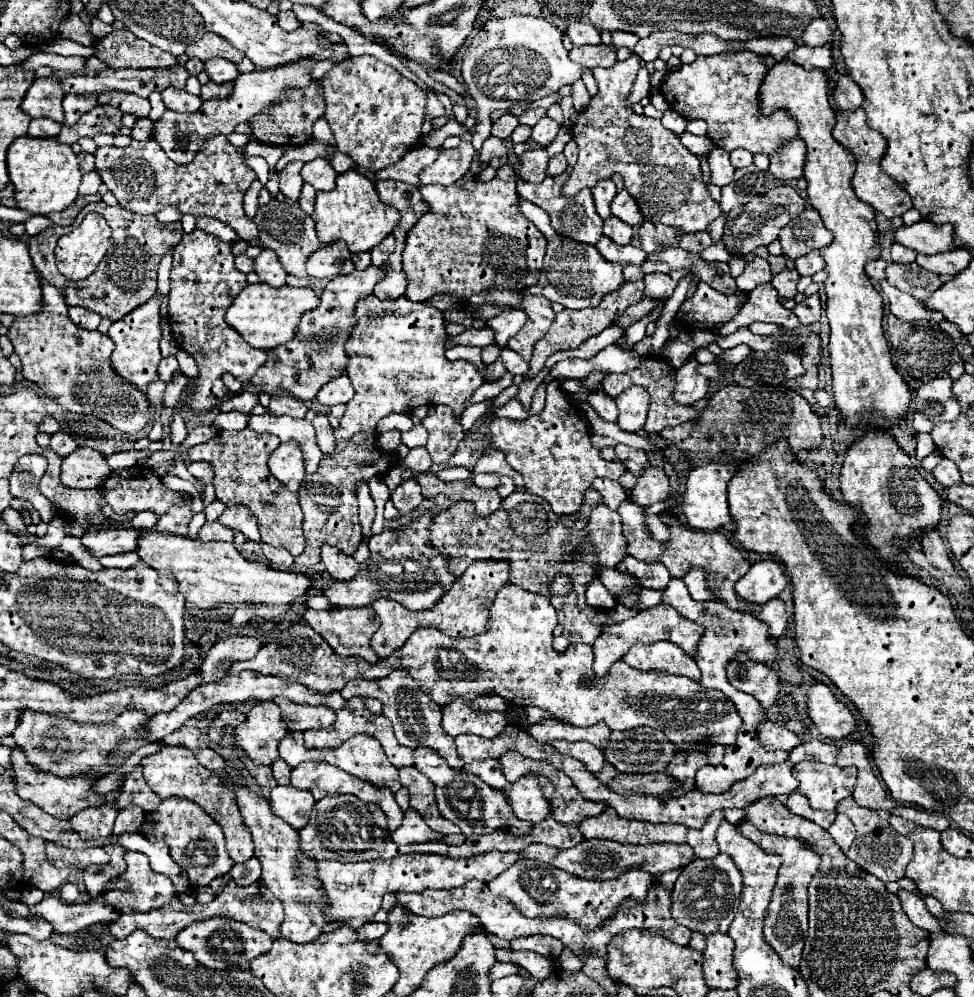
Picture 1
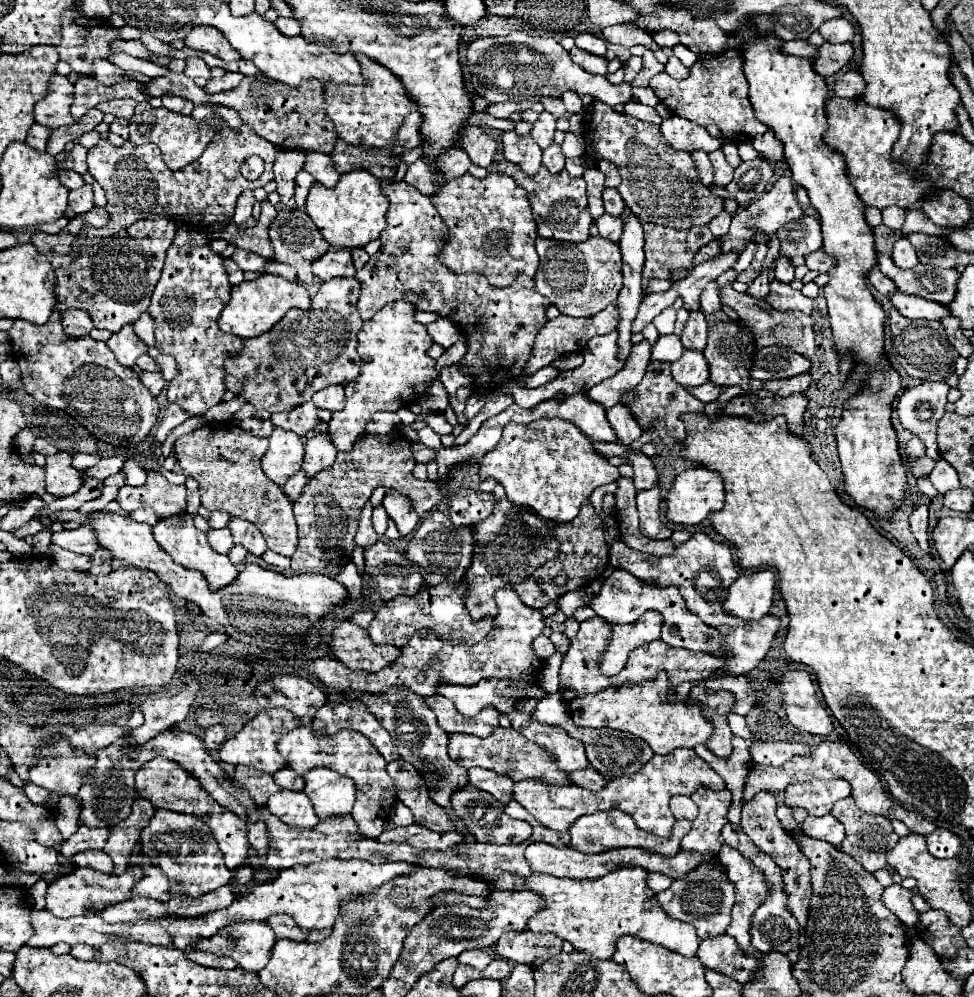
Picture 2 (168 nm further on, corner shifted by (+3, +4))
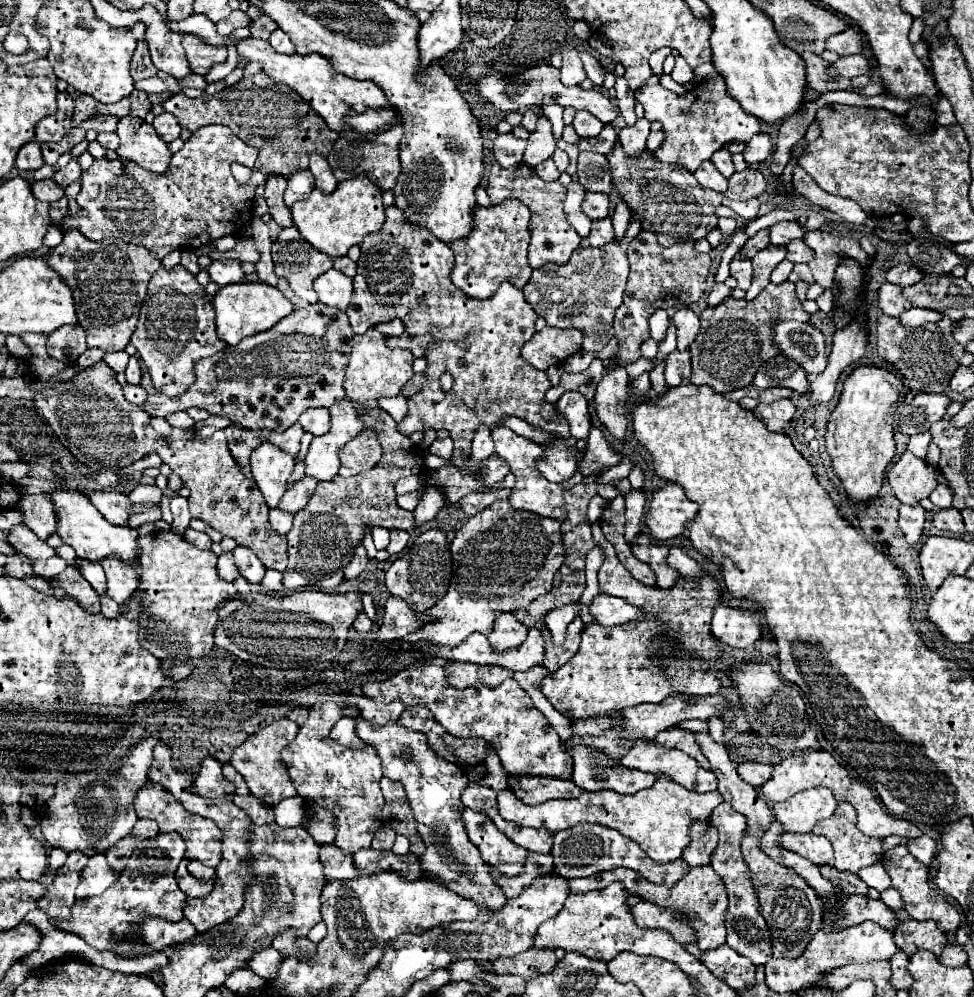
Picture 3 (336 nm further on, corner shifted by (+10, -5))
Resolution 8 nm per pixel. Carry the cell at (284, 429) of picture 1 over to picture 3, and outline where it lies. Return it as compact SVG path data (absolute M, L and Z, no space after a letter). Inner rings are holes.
M273 507L271 513L269 513L269 521L271 521L271 525L273 525L281 535L285 535L285 533L291 529L293 513L283 511L283 509L279 509L279 507Z

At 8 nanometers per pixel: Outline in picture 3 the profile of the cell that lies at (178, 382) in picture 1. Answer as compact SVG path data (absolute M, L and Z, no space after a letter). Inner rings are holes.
M127 383L127 385L123 385L123 393L131 403L137 403L137 405L143 405L147 399L147 391L141 385L129 385Z

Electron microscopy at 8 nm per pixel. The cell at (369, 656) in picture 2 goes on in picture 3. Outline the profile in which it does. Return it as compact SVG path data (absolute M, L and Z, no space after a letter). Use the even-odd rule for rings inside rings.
M409 665L407 669L403 669L403 671L393 671L393 673L389 673L385 679L379 679L377 683L373 683L373 681L367 681L367 683L363 683L361 685L361 689L363 689L363 693L365 695L369 695L369 697L375 697L375 699L381 699L381 701L393 701L393 699L401 699L403 703L405 703L405 707L415 707L415 705L423 705L423 707L427 707L427 709L431 709L433 711L433 715L435 715L435 719L453 735L453 737L481 737L481 739L487 739L493 747L495 747L495 751L497 751L497 755L499 755L499 759L501 759L501 763L503 763L503 767L505 767L505 771L507 773L511 773L511 775L541 775L541 777L571 777L571 771L573 771L573 759L561 749L561 739L559 739L559 735L557 735L557 731L549 725L549 721L545 719L545 715L533 705L533 701L531 701L531 697L519 687L519 683L515 681L515 679L507 679L507 681L503 681L499 687L485 687L485 685L479 685L479 687L469 687L469 689L463 689L463 691L459 691L459 689L455 689L455 687L451 687L449 683L447 683L447 679L445 679L445 669L443 667L435 667L435 665L429 665L429 667L425 667L425 665Z

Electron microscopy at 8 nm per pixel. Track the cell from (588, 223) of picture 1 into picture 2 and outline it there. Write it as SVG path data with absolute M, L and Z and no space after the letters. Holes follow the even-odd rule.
M500 160L498 162L498 172L514 178L526 192L528 200L532 204L532 214L538 224L538 236L546 240L562 240L562 242L584 242L588 240L588 228L592 224L592 218L588 214L588 204L586 204L586 182L584 178L572 178L566 170L558 174L548 174L544 166L538 170L538 174L528 176L520 166Z

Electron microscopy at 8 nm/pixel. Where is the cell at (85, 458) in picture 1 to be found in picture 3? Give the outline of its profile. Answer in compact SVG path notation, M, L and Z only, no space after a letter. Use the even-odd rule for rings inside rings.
M49 493L25 495L25 503L21 503L21 507L17 507L17 509L25 513L25 525L39 539L47 539L51 533L55 533L57 513L55 513L55 505L53 505Z

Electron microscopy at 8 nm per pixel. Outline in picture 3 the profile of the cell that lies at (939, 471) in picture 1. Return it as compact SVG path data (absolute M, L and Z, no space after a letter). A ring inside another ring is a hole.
M937 483L937 487L933 489L933 493L929 495L931 503L935 505L935 509L945 509L951 507L951 489L943 483Z

